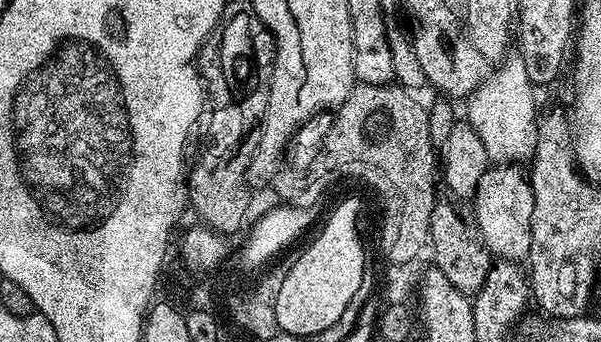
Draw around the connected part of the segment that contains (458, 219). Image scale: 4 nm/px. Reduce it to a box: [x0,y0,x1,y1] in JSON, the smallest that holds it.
[429,191,492,295]

